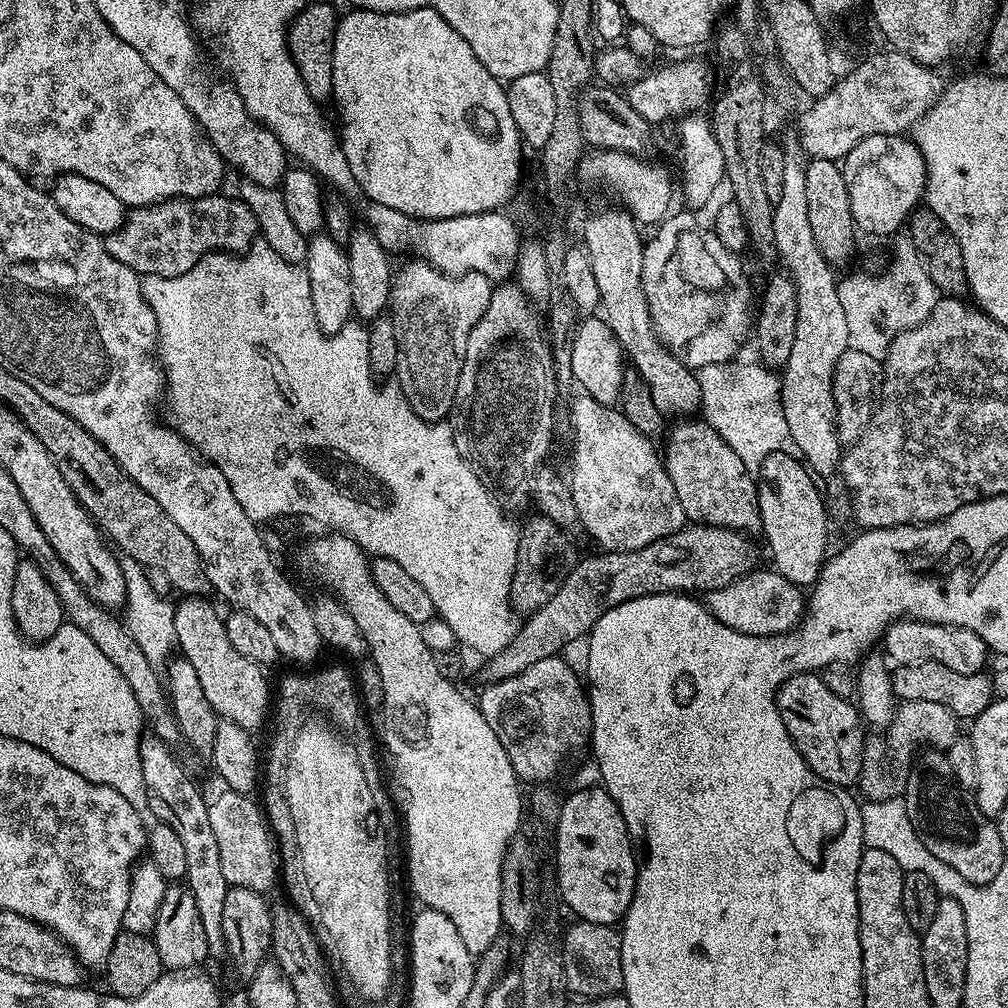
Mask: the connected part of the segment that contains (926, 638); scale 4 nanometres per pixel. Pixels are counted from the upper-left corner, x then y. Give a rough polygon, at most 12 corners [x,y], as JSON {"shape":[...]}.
{"shape":[[897,620],[882,637],[897,665],[929,660],[984,672],[978,634],[929,620]]}

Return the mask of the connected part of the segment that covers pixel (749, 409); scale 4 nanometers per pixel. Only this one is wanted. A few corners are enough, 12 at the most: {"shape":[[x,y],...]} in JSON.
{"shape":[[695,369],[700,416],[756,472],[789,441],[781,377]]}

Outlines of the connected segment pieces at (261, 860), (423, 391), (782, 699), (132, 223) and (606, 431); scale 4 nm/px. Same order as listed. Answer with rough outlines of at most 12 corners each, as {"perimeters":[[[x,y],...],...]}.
{"perimeters":[[[243,792],[208,800],[228,885],[268,894],[278,844]],[[429,264],[392,278],[394,380],[451,413],[466,338],[494,284]],[[797,671],[778,714],[810,770],[859,781],[866,739],[857,705],[823,675]],[[213,194],[131,209],[104,249],[141,277],[174,278],[260,227]],[[572,404],[570,487],[604,552],[685,527],[657,445]]]}

